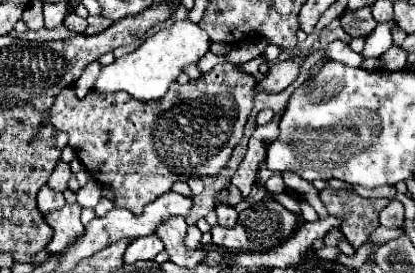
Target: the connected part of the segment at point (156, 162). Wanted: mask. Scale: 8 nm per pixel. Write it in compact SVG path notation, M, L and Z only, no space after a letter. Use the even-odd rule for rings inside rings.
M229 61L215 65L197 81L189 81L187 85L175 83L159 101L135 101L127 93L99 95L95 89L91 89L83 99L77 99L75 87L69 85L61 89L49 109L49 121L57 131L65 131L69 135L69 145L75 149L79 161L93 179L115 191L115 207L125 207L139 215L147 203L167 193L175 181L185 181L193 175L203 177L221 173L233 147L243 137L243 127L257 95L255 85L257 79L253 75L245 73L241 65Z

